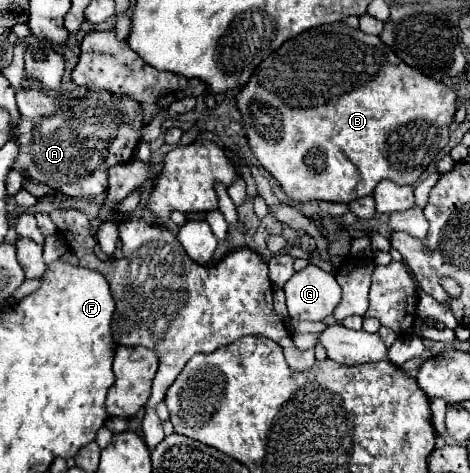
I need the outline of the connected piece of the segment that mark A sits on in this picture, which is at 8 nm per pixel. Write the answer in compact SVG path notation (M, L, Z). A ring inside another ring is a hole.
M24 88L16 94L16 100L18 100L20 114L22 114L20 128L16 128L16 136L20 136L20 160L16 162L16 170L20 170L26 178L34 178L42 184L48 184L50 188L58 190L60 194L66 194L66 196L72 196L72 198L80 198L80 196L82 198L96 198L96 196L104 194L106 188L108 188L106 170L110 166L116 166L116 164L132 158L134 152L136 152L136 144L140 140L140 128L142 128L142 110L140 110L140 104L126 94L112 94L108 90L94 90L94 88L76 88L76 90L70 90L70 92L62 92L62 98L60 98L56 94L46 94L46 92L36 90L36 88Z

